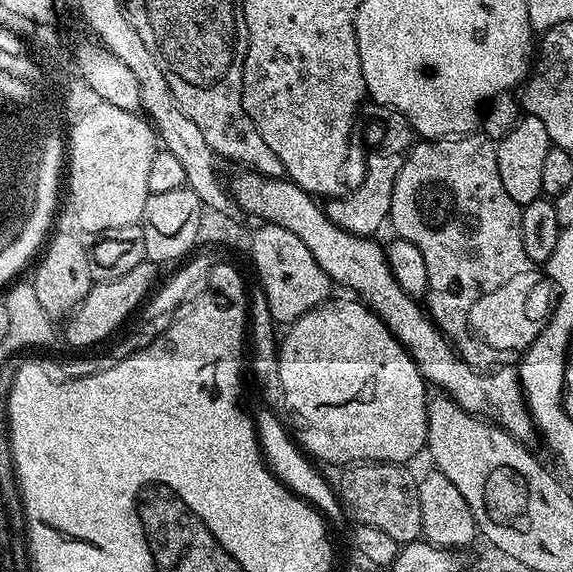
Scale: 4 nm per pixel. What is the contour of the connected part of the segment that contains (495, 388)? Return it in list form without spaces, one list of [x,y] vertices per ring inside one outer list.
[[[254,172],[241,173],[243,174],[229,182],[229,189],[240,211],[248,210],[249,213],[256,214],[259,220],[289,228],[289,232],[298,236],[301,244],[305,244],[305,248],[313,252],[313,260],[321,264],[332,283],[339,285],[340,282],[341,285],[348,286],[355,293],[352,295],[362,299],[367,309],[372,310],[387,325],[393,337],[411,353],[411,359],[422,372],[424,382],[432,387],[440,386],[443,389],[440,391],[453,399],[458,406],[494,422],[518,442],[527,444],[531,437],[536,437],[537,431],[531,420],[527,401],[523,398],[518,373],[512,367],[510,370],[503,365],[494,372],[484,372],[460,358],[447,335],[436,326],[426,309],[410,294],[405,293],[401,284],[397,284],[389,268],[386,249],[382,245],[378,246],[374,237],[353,234],[336,222],[331,222],[326,209],[312,195],[305,193],[297,183],[286,177],[265,178]]]

